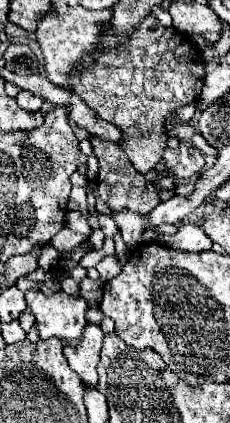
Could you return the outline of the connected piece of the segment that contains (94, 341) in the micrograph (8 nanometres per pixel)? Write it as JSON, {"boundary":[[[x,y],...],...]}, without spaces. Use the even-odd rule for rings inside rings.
{"boundary":[[[88,324],[84,328],[78,348],[72,348],[72,352],[64,352],[68,366],[82,378],[84,386],[88,386],[88,388],[96,388],[96,384],[98,384],[96,366],[100,362],[102,338],[104,338],[104,334],[102,334],[100,326]]]}

